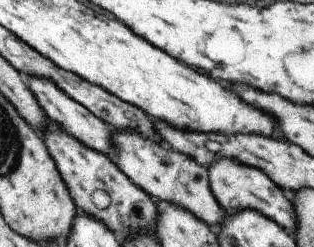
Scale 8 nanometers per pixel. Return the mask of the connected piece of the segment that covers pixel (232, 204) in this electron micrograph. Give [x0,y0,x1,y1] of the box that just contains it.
[206,158,296,231]

